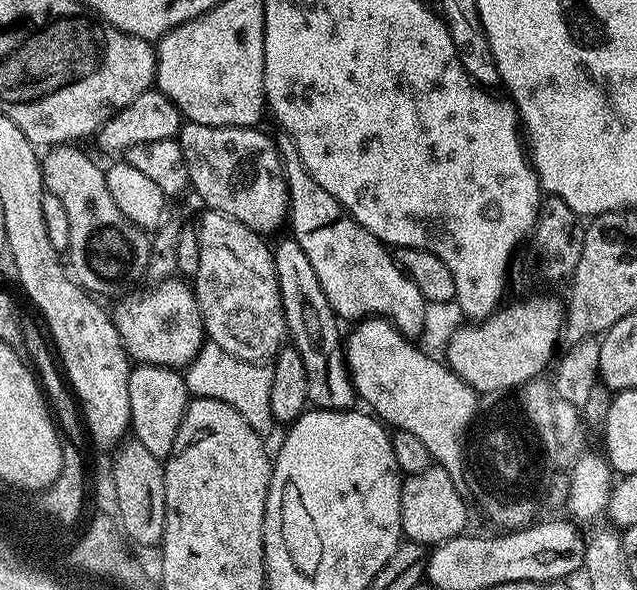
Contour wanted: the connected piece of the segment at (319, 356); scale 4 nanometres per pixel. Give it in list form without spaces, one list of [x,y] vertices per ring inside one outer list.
[[[284,237],[284,241],[273,245],[275,270],[289,341],[301,355],[301,363],[305,363],[308,402],[317,409],[350,409],[356,404],[357,394],[347,369],[345,337],[342,332],[339,334],[340,318],[335,316],[329,299],[325,299],[325,291],[317,283],[317,271],[313,271],[313,263],[309,263],[305,251],[301,251],[294,237]]]

